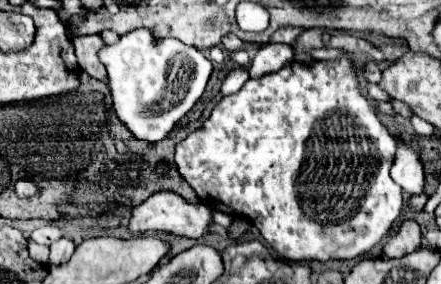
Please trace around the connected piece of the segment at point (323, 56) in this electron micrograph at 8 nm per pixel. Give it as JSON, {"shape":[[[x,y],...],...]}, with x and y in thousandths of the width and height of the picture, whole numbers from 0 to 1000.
{"shape":[[[730,169],[717,173],[712,183],[703,183],[703,197],[712,204],[712,211],[757,211],[766,204],[778,187],[771,173],[757,169]]]}

